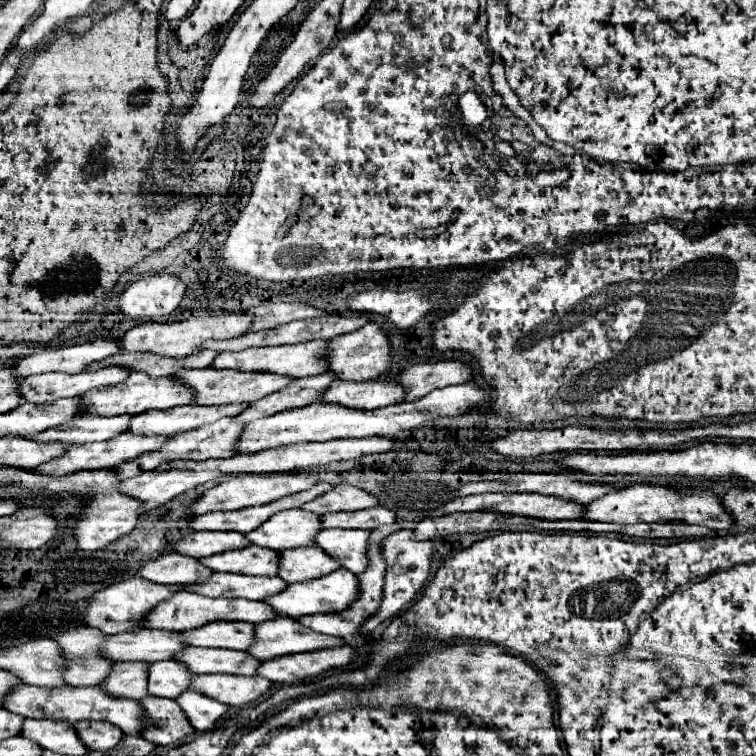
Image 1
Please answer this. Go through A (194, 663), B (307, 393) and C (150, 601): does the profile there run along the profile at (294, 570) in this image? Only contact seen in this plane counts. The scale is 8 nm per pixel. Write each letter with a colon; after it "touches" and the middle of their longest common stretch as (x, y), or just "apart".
A: apart
B: apart
C: apart

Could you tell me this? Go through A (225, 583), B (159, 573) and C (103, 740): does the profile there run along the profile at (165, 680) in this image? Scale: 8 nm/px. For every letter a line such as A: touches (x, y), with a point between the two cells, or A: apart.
A: apart
B: apart
C: apart

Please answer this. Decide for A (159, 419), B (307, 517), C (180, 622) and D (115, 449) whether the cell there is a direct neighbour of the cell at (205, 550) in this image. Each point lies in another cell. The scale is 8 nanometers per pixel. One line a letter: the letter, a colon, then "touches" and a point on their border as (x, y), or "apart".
A: apart
B: touches (248, 540)
C: apart
D: apart

